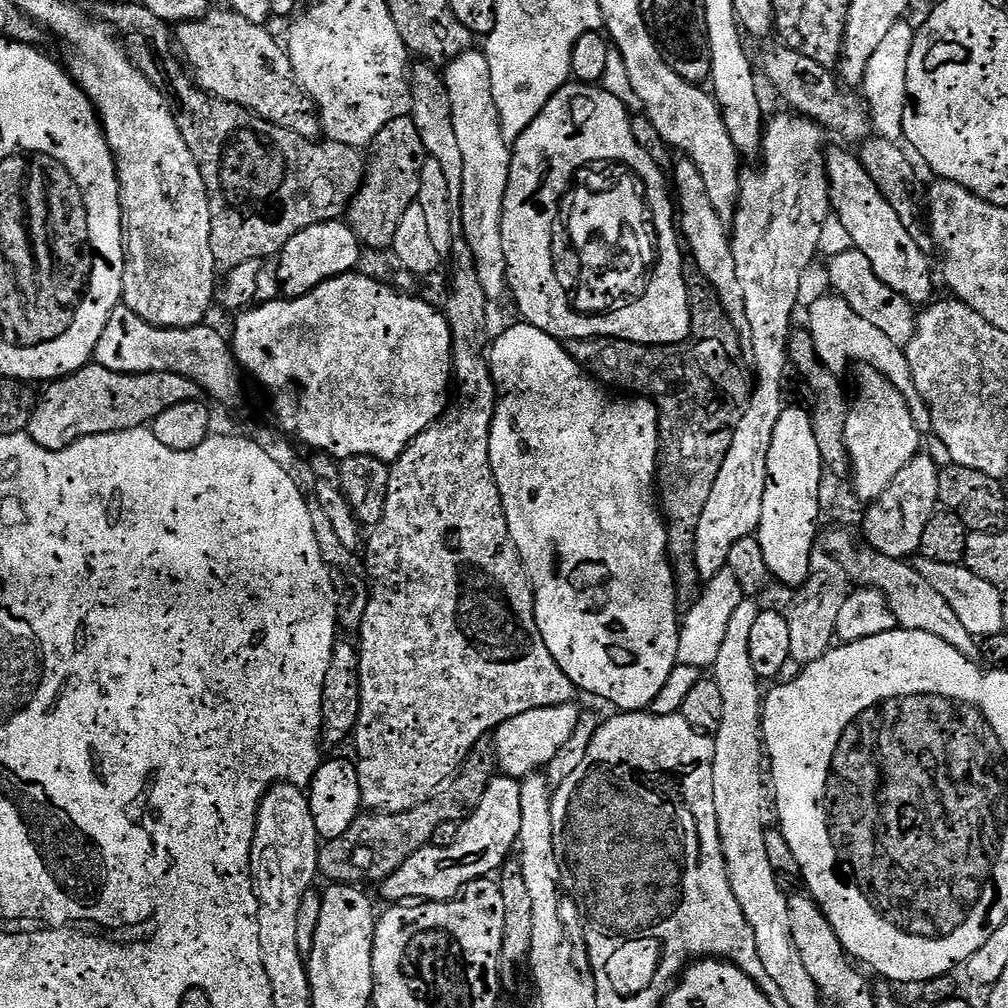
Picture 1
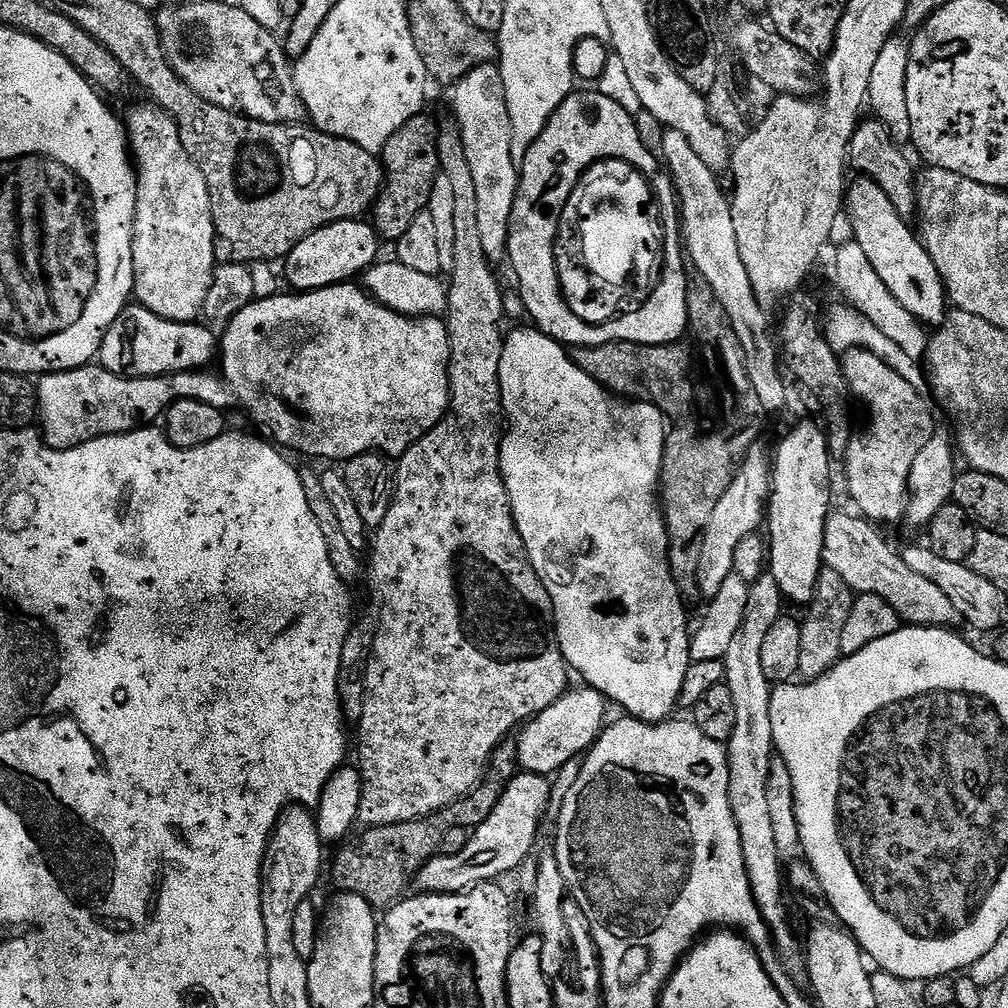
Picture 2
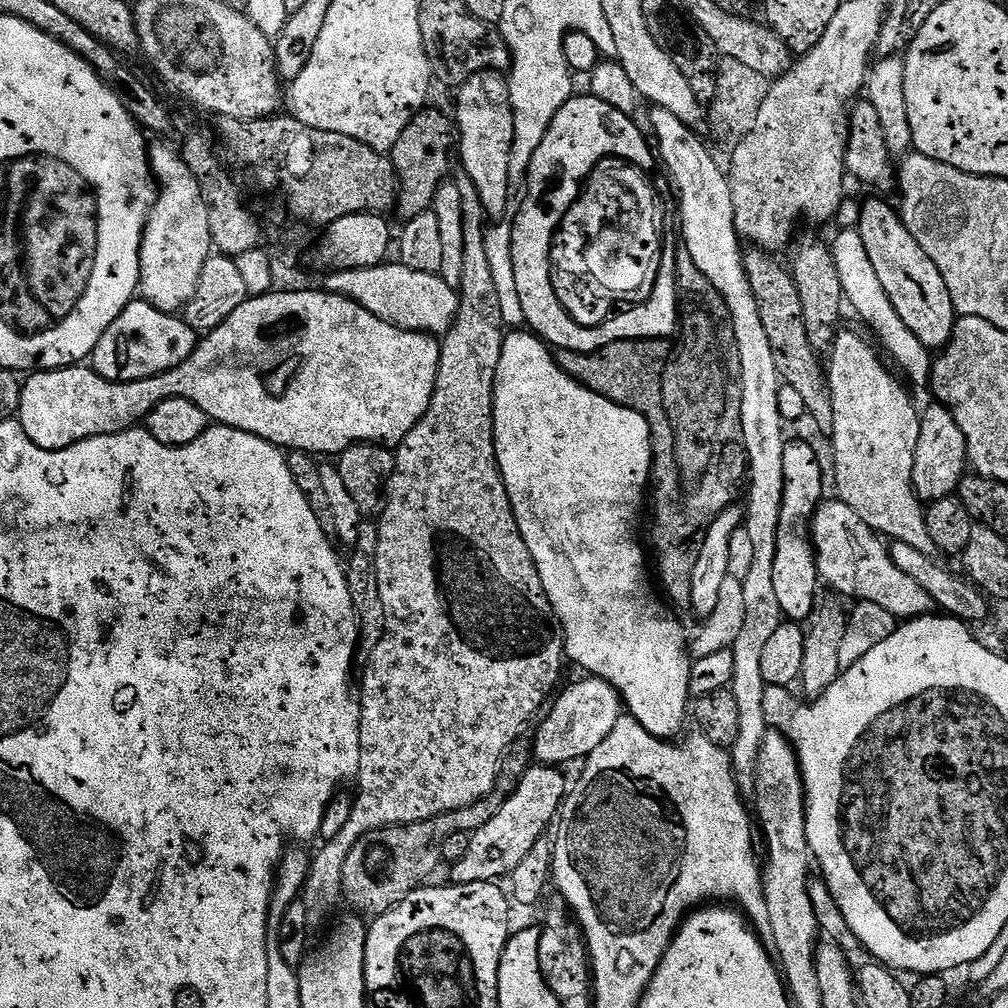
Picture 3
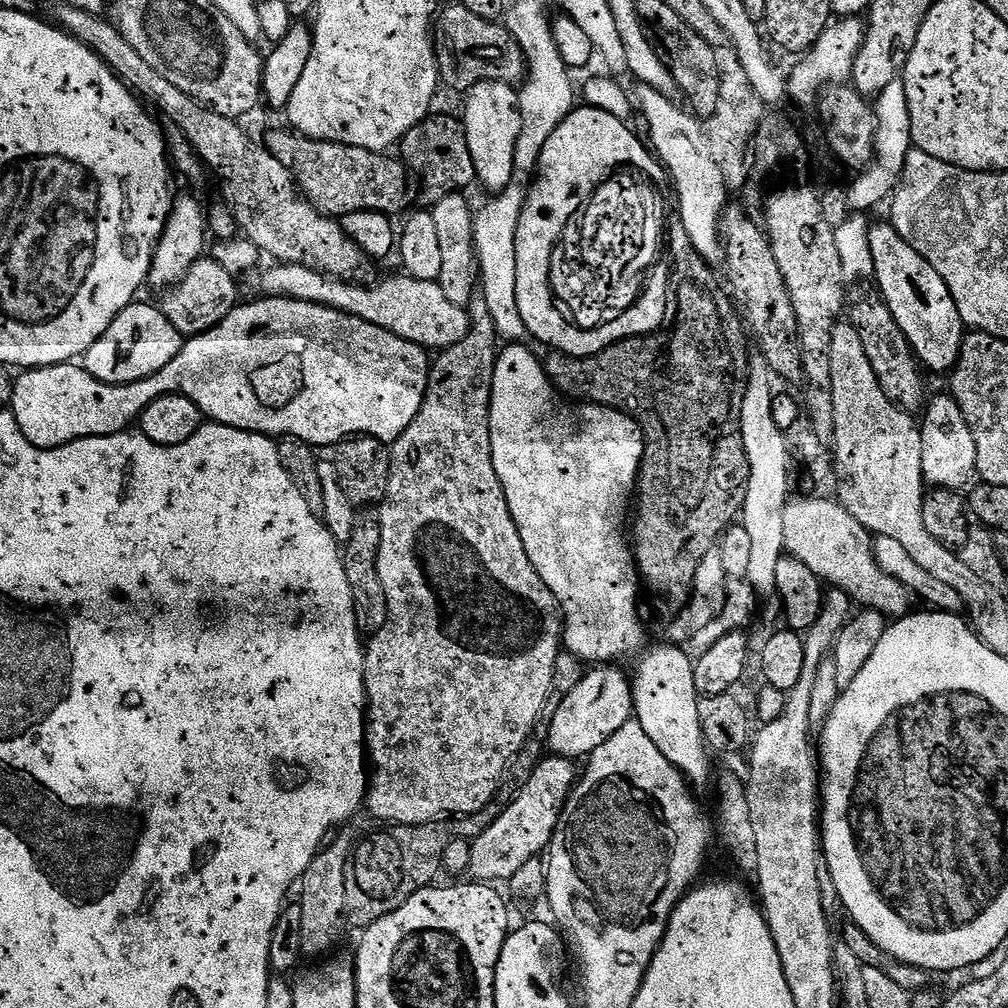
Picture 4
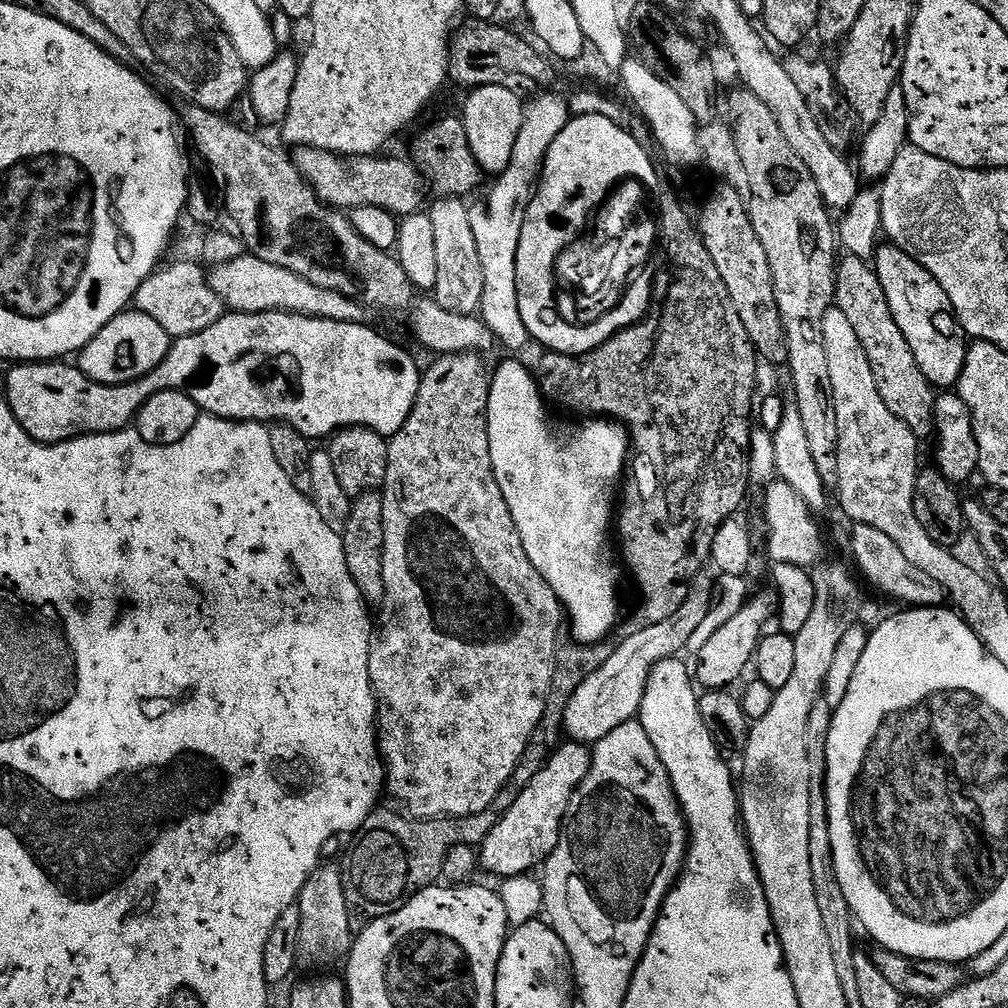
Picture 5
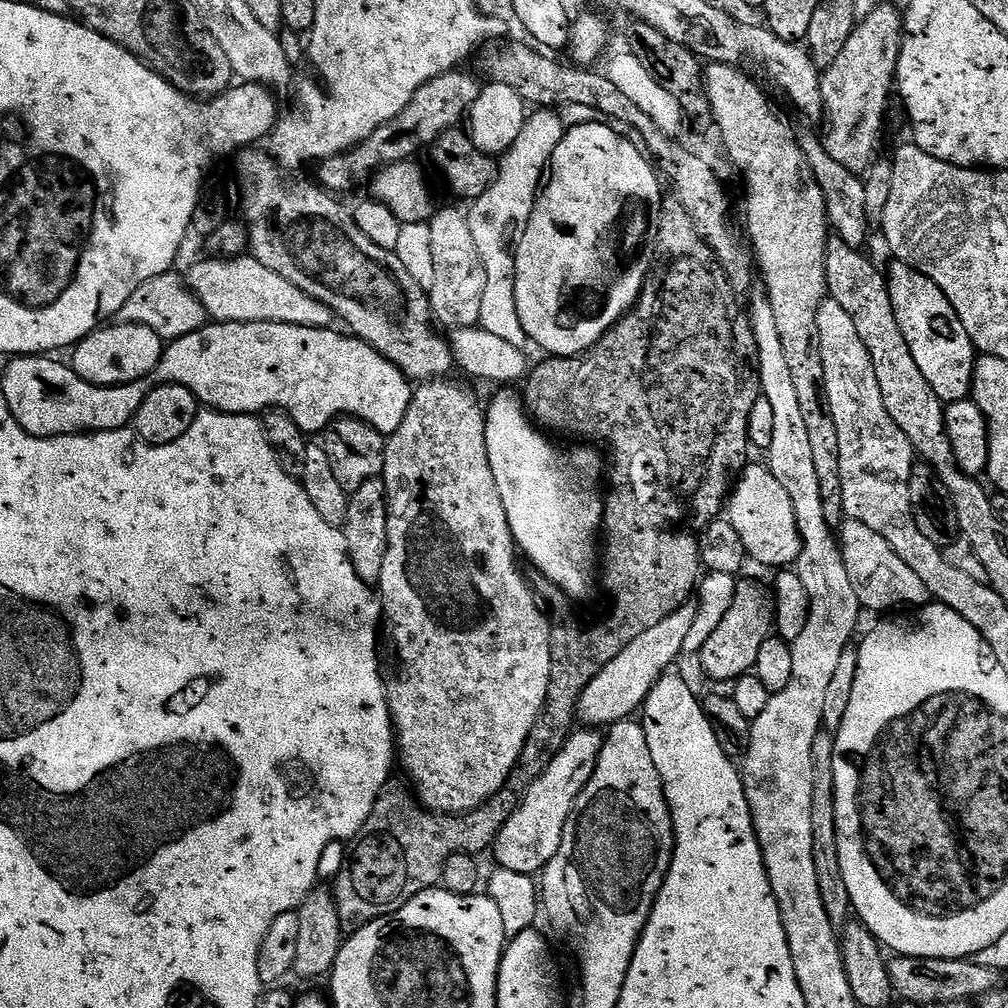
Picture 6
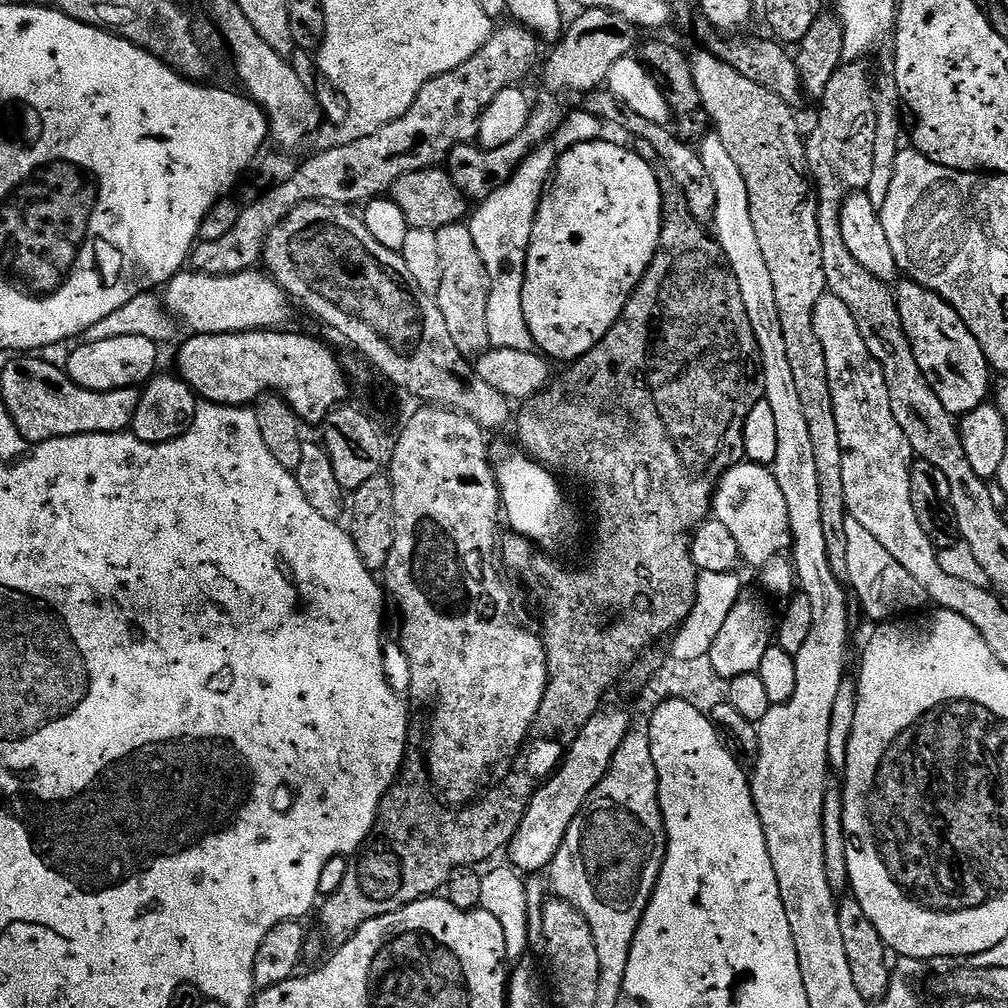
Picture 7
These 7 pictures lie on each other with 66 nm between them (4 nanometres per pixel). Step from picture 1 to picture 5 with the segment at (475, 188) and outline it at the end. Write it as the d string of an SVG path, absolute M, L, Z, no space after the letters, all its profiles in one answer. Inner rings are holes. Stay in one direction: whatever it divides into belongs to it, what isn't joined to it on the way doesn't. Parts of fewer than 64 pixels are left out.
M502 86L473 88L467 96L462 119L466 126L470 150L474 150L474 158L480 164L480 171L484 174L504 172L506 166L510 166L510 158L514 158L514 142L518 142L518 134L522 130L525 101L517 93Z

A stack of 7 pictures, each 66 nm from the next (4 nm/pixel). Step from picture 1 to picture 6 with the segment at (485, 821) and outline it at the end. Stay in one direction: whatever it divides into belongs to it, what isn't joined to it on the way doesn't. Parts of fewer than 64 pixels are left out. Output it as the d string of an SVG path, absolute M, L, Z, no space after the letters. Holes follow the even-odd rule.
M588 726L581 729L581 732L580 729L573 731L556 757L548 763L548 769L524 793L506 826L502 826L494 845L496 864L499 867L535 877L543 873L554 854L558 854L558 846L562 846L562 834L566 830L572 805L590 782L604 745L604 736L596 733L599 731Z

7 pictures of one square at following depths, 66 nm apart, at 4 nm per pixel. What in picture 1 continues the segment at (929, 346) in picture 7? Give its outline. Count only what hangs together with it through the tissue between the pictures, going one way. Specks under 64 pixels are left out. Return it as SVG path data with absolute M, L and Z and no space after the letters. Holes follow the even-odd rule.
M829 151L828 162L829 184L832 187L832 212L842 220L852 239L852 247L856 248L874 266L874 274L890 286L902 298L906 298L913 306L924 306L933 299L932 268L928 265L928 256L920 249L921 241L902 226L902 218L894 214L894 206L880 193L880 187L866 174L859 159L848 152Z

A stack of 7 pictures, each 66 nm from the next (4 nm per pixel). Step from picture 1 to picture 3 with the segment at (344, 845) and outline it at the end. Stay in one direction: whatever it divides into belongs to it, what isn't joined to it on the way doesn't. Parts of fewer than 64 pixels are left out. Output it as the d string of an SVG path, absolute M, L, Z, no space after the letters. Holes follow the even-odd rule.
M517 742L513 744L510 755L505 759L490 794L483 796L478 803L417 824L383 828L366 834L356 843L354 850L350 850L350 858L346 858L346 870L342 870L344 900L352 903L357 908L353 908L357 913L375 918L398 906L414 890L425 887L431 881L428 879L435 874L436 867L441 867L444 859L442 846L446 838L450 838L450 834L459 832L471 834L486 826L486 822L490 822L490 818L494 818L494 814L502 810L512 791L520 785L520 779L528 773L533 764L533 745Z

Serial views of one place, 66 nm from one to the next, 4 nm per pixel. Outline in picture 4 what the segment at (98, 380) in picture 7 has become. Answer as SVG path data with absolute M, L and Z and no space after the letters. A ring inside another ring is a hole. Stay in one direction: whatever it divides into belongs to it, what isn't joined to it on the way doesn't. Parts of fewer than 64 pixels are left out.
M133 302L126 306L110 322L106 334L90 346L90 350L82 357L82 367L94 378L107 384L129 384L138 382L142 378L152 376L166 362L178 358L178 350L182 350L185 336L176 329L174 322L166 318L166 314L159 307L152 304Z

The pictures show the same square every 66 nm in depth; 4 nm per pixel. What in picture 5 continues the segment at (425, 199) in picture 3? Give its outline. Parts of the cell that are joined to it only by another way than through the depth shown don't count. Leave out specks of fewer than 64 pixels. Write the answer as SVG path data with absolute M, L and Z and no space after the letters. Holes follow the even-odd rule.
M459 115L444 116L424 128L416 136L412 144L410 159L416 165L420 175L424 177L427 187L436 191L437 197L468 195L480 184L482 173L480 164L474 158L474 150L470 150L470 142L466 138L466 126Z

